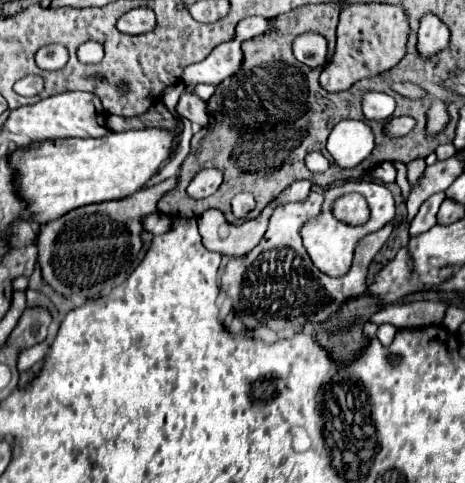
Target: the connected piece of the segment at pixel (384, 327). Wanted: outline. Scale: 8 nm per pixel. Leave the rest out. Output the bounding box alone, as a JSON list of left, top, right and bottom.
[378,324,396,347]

